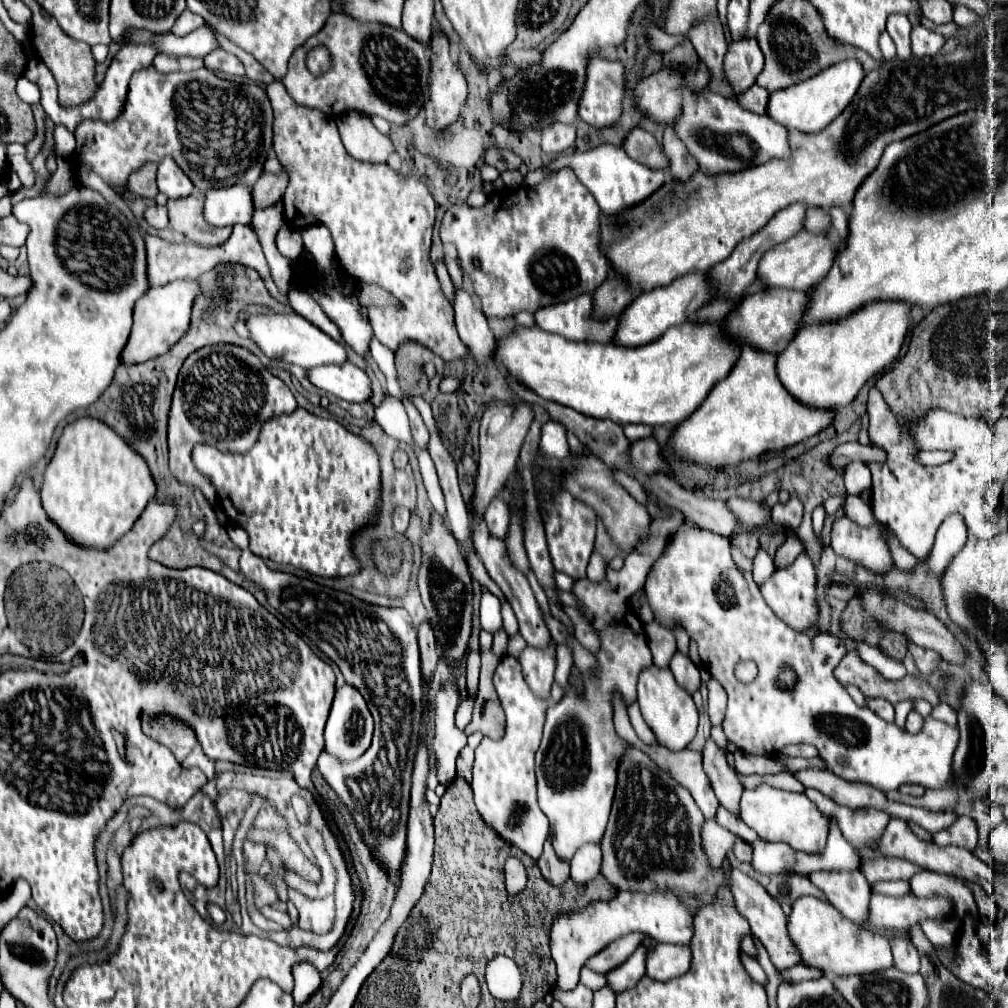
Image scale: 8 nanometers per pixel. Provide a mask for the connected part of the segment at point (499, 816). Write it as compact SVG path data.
M501 658L493 676L493 684L505 710L507 726L501 740L491 740L485 736L475 750L475 766L471 780L475 804L483 820L503 840L517 846L533 860L539 860L543 844L549 836L549 822L537 806L535 750L541 742L541 728L545 722L547 704L541 704L541 700L537 700L537 696L533 696L529 686L525 684L517 658Z

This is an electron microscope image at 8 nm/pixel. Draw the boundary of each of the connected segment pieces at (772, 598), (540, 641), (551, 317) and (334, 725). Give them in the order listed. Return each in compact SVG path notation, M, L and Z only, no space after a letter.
M806 552L801 553L787 568L779 568L761 584L761 594L769 608L795 632L807 632L819 622L819 602L817 602L817 576L813 560Z
M473 520L473 542L475 542L475 552L479 554L479 558L483 560L489 576L499 584L499 588L503 590L505 598L509 600L517 620L519 620L519 632L521 636L525 638L525 642L533 648L545 648L547 644L553 644L553 638L551 638L551 632L545 624L545 618L541 614L541 608L535 600L535 594L527 582L525 576L521 576L519 572L515 572L515 568L509 564L509 558L507 558L507 552L505 552L505 544L503 540L497 540L493 538L487 528L485 528L485 522L483 520Z
M579 294L569 302L557 302L543 306L535 312L535 324L551 334L559 334L567 340L593 340L611 342L617 326L617 318L595 320L591 318L593 298L591 294Z
M343 684L341 688L337 688L333 708L325 726L325 752L339 760L357 760L371 746L371 738L373 738L373 716L367 708L365 698L351 684Z

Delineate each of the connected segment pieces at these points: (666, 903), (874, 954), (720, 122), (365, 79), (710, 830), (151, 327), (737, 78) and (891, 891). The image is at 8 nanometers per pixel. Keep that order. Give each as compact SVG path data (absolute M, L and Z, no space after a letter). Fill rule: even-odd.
M617 892L615 898L593 902L581 912L559 914L553 920L550 934L551 957L556 964L558 975L556 987L563 990L575 988L579 982L579 970L583 968L585 960L601 952L613 940L631 932L649 934L657 942L689 944L693 936L693 914L671 892Z
M801 896L793 904L787 930L795 950L801 956L801 964L819 968L823 974L833 972L829 976L857 976L873 974L893 966L893 952L887 938L859 930L851 920L837 912L837 908L819 898Z
M699 90L697 98L685 92L685 108L675 120L675 128L689 152L697 156L699 168L703 172L737 172L765 164L773 158L791 156L789 132L785 126L769 120L769 116L741 108L737 100L729 100L705 90Z
M331 14L321 32L293 52L283 84L299 106L317 108L327 116L357 110L363 114L377 114L391 124L403 126L413 120L427 102L429 60L429 50L423 50L423 44L413 40L405 30L379 22L361 22L345 14ZM319 44L329 48L333 66L329 72L313 76L305 66L305 54Z
M709 820L705 826L705 852L709 856L709 862L715 862L715 866L721 866L725 854L732 850L738 836L721 828L715 820Z
M179 280L173 284L165 284L159 288L149 288L133 308L133 328L131 336L121 352L121 364L133 366L141 364L145 360L157 358L165 354L189 328L189 316L191 316L191 304L197 294L197 282L195 280Z
M755 38L733 40L725 54L725 74L733 84L735 94L747 90L763 68L763 52Z
M887 880L887 882L875 882L871 886L873 894L885 894L885 896L905 896L909 892L909 882L905 880Z

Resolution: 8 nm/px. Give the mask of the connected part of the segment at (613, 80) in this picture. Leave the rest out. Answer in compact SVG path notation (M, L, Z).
M605 58L589 60L579 118L591 126L613 126L621 118L625 98L625 66Z

